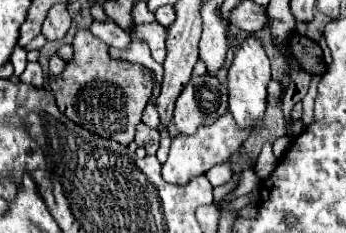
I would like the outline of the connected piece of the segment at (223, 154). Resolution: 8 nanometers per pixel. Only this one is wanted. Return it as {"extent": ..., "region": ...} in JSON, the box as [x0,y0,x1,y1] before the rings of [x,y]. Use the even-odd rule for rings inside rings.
{"extent":[163,112,253,184],"region":[[[227,112],[221,118],[217,118],[215,124],[199,126],[199,130],[193,136],[185,136],[185,134],[173,136],[167,162],[163,164],[163,178],[171,184],[191,182],[193,178],[205,174],[209,168],[213,168],[215,164],[223,164],[225,160],[229,160],[229,156],[241,148],[241,144],[249,138],[251,132],[253,132],[253,128],[241,130],[237,126],[237,122],[233,122],[233,116]]]}

